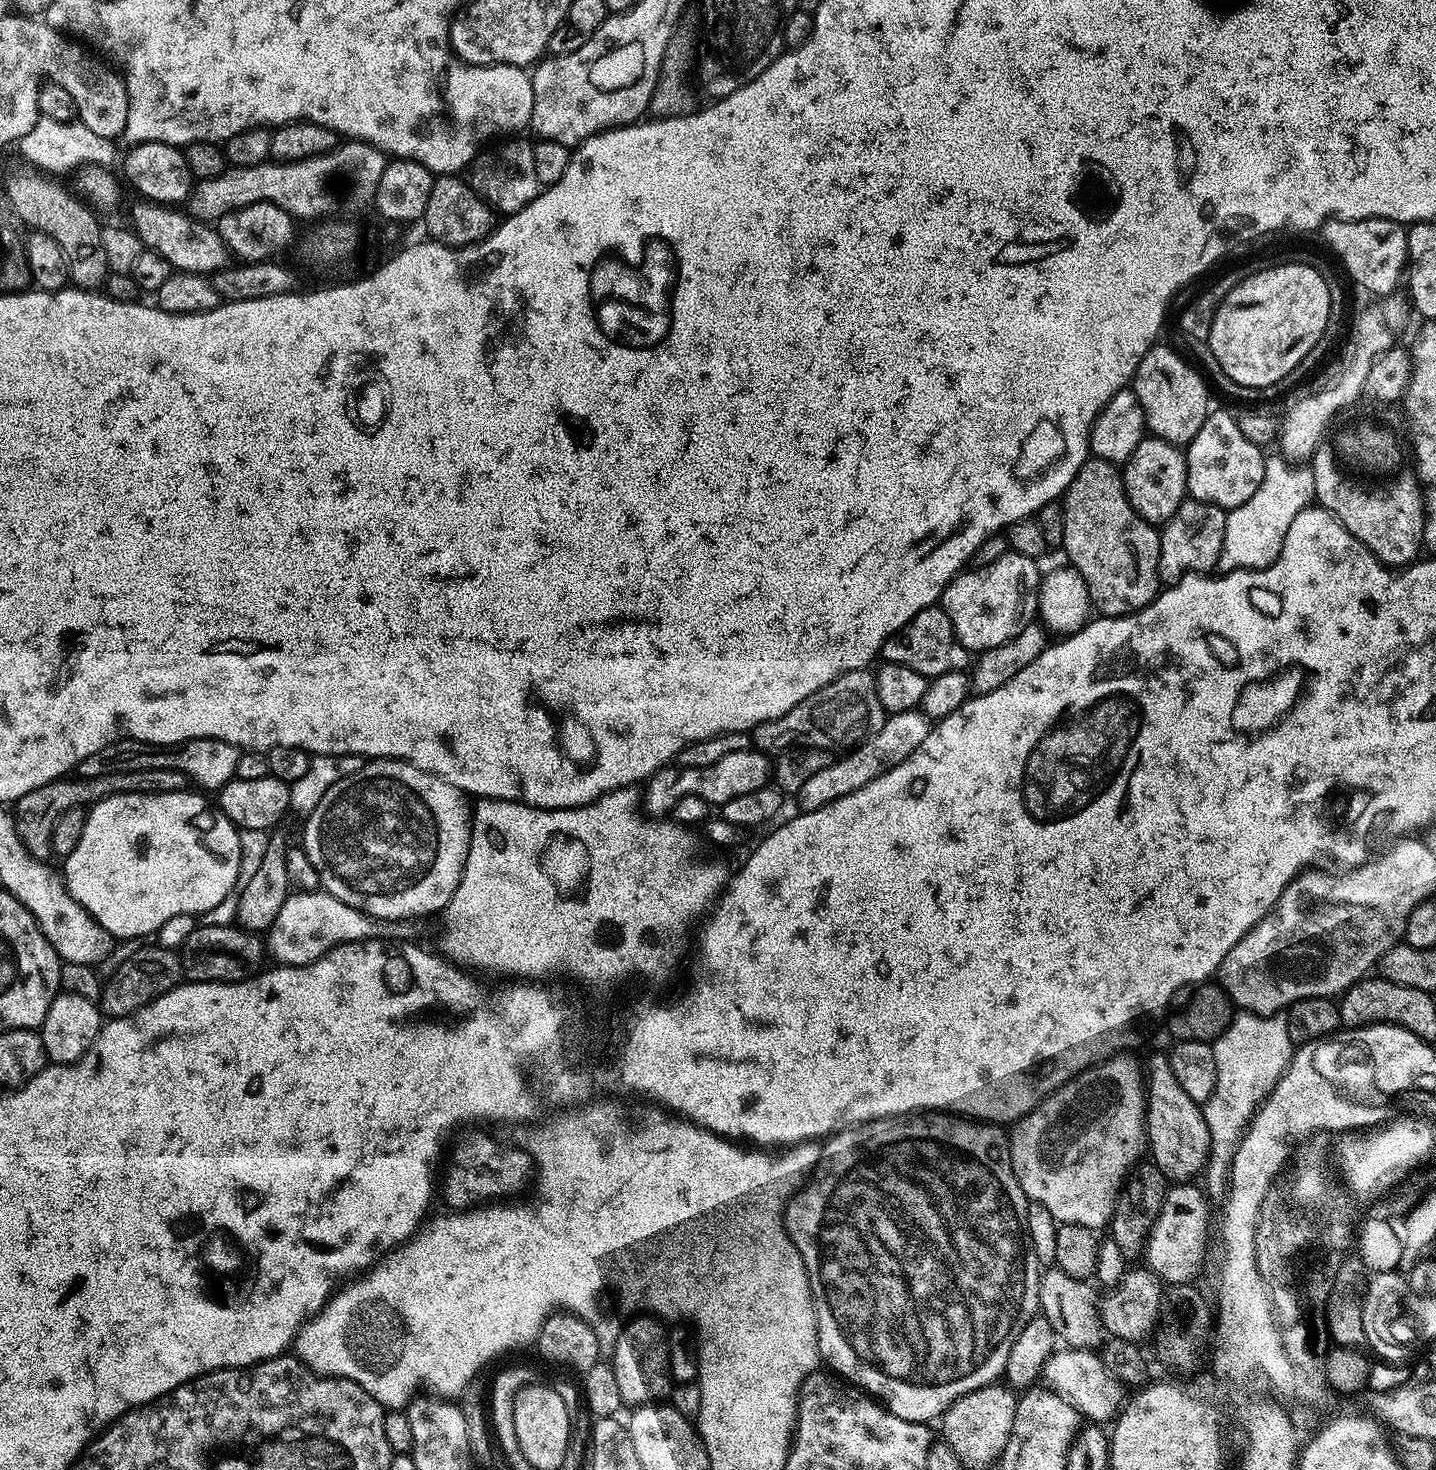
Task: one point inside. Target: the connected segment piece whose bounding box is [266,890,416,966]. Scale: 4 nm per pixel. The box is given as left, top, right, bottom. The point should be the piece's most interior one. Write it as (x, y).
(309, 925)

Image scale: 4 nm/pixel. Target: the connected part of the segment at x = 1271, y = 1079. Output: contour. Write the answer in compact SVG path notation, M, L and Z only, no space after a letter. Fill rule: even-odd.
M1237 1011L1228 1029L1211 1041L1216 1067L1216 1085L1208 1100L1203 1101L1206 1130L1210 1130L1208 1163L1202 1173L1209 1197L1225 1195L1232 1159L1240 1145L1240 1137L1274 1086L1282 1078L1294 1055L1294 1045L1288 1033L1288 1017L1284 1014L1256 1016L1252 1012Z

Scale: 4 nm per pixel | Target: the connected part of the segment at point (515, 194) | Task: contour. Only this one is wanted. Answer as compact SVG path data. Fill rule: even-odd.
M520 138L505 139L492 146L497 148L489 147L481 151L466 172L466 183L488 203L489 208L497 213L504 212L500 214L511 214L522 210L542 191L542 185L538 182L538 173L534 170L532 144L529 141L516 139Z

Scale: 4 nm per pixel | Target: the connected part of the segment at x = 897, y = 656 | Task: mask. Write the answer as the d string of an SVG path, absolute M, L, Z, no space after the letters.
M933 606L914 614L914 618L910 618L910 622L906 622L906 626L899 628L880 647L880 656L887 663L910 666L910 670L918 670L918 674L929 678L941 676L947 672L963 672L970 664L969 650L962 646L962 642L958 642L956 631L950 622L947 611L940 606Z

